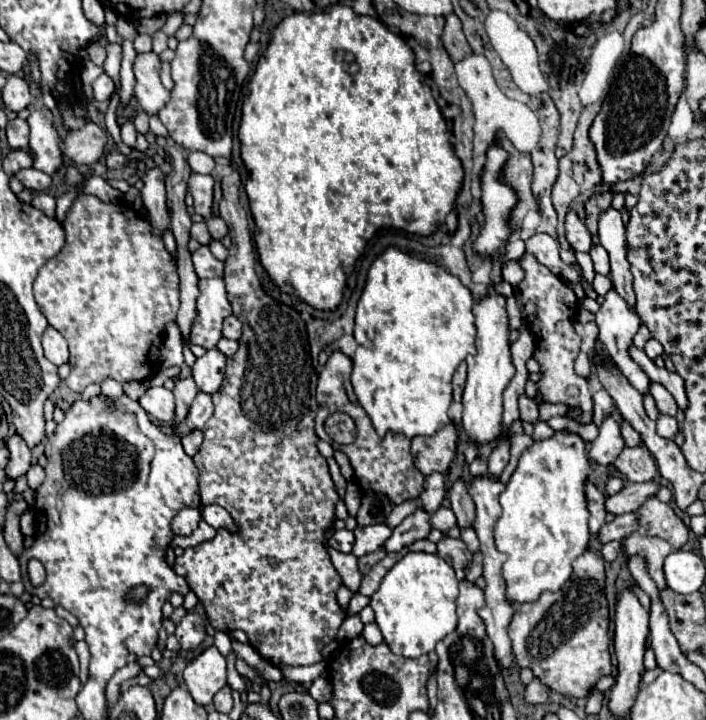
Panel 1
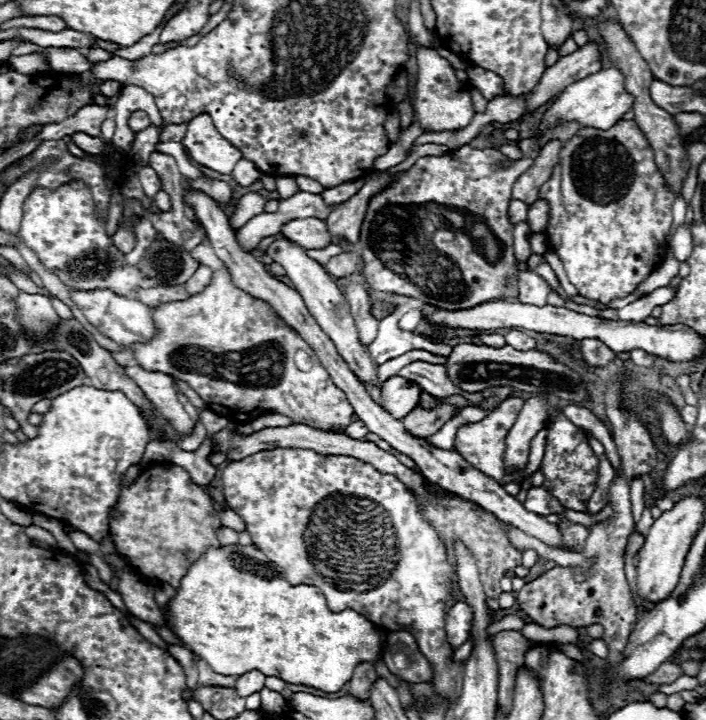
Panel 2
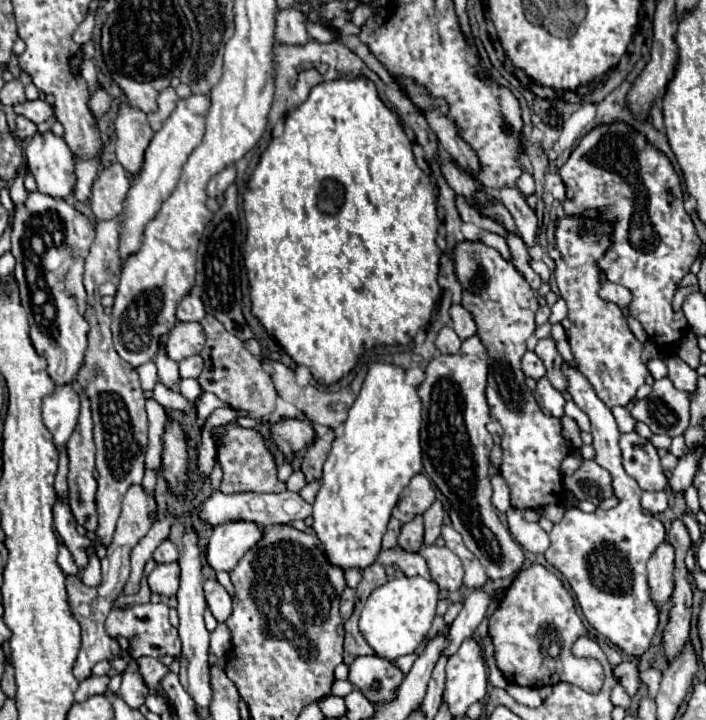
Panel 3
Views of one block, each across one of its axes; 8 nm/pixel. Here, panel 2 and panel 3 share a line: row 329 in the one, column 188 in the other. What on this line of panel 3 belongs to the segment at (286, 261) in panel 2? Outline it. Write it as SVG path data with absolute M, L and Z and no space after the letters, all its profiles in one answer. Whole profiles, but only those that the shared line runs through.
M178 322L168 334L168 356L176 362L198 354L204 348L206 334L198 322Z

